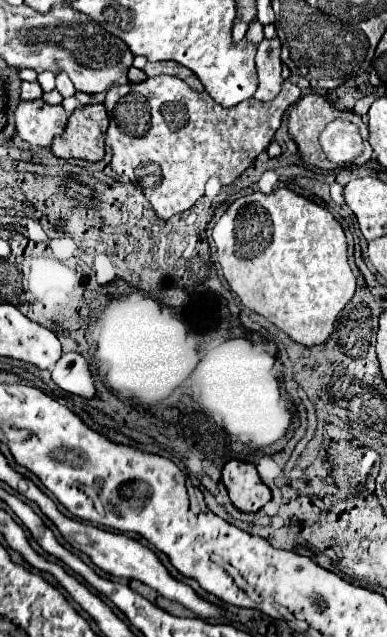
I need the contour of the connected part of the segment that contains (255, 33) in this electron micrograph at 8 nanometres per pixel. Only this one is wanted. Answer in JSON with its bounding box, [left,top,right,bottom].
[246,21,264,43]

